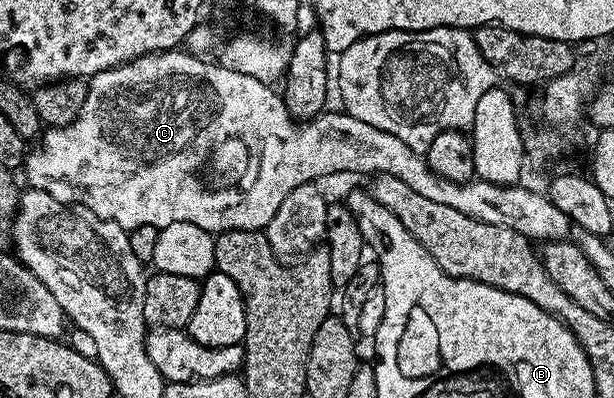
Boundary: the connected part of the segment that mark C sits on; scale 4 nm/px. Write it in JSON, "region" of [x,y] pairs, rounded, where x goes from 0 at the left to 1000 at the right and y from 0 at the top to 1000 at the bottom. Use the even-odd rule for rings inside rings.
{"region":[[[285,121],[267,126],[256,136],[236,136],[221,151],[204,156],[200,166],[184,166],[169,181],[155,186],[151,196],[145,198],[140,249],[122,307],[114,307],[109,317],[91,317],[77,324],[60,359],[64,367],[57,377],[54,369],[41,389],[39,430],[42,427],[42,447],[49,455],[44,460],[54,475],[78,482],[78,492],[85,492],[99,508],[140,518],[150,533],[156,533],[156,543],[179,548],[189,563],[202,570],[207,583],[235,563],[248,563],[262,573],[274,563],[287,563],[288,558],[311,558],[353,593],[363,578],[432,580],[433,568],[450,540],[450,528],[461,510],[463,497],[484,465],[510,460],[513,452],[523,452],[521,447],[537,447],[542,437],[557,437],[565,427],[570,437],[603,437],[601,442],[630,437],[632,442],[645,442],[651,452],[658,452],[658,462],[664,462],[664,472],[673,472],[678,482],[684,482],[684,492],[694,495],[695,503],[704,503],[710,513],[725,513],[728,523],[743,523],[743,533],[756,533],[756,543],[769,543],[772,553],[788,553],[792,563],[808,563],[814,573],[834,573],[834,583],[847,583],[855,598],[862,598],[876,613],[912,608],[930,595],[928,578],[932,580],[932,560],[928,545],[919,533],[912,533],[912,523],[906,523],[906,513],[899,513],[894,495],[884,480],[881,487],[876,477],[862,477],[860,470],[850,467],[852,462],[816,467],[814,462],[801,462],[800,457],[783,452],[770,457],[723,452],[723,442],[710,442],[710,432],[704,432],[704,422],[694,410],[692,394],[682,379],[664,372],[664,362],[658,362],[658,352],[650,352],[647,342],[638,342],[638,332],[625,332],[619,322],[606,322],[606,312],[593,312],[593,302],[580,302],[580,291],[562,281],[552,281],[552,286],[526,281],[516,296],[500,304],[497,312],[487,312],[469,281],[464,244],[454,229],[451,236],[451,224],[445,214],[425,209],[423,201],[414,201],[407,191],[397,191],[393,181],[357,166],[347,153],[342,153],[344,158],[334,153],[339,153],[334,143],[308,133],[296,121]],[[378,407],[391,407],[391,422],[388,422],[388,432],[381,432],[381,442],[404,477],[404,508],[397,503],[394,487],[384,487],[384,482],[362,487],[362,457],[371,467],[371,437],[365,432],[365,422],[375,417],[375,427],[378,427]]]}

